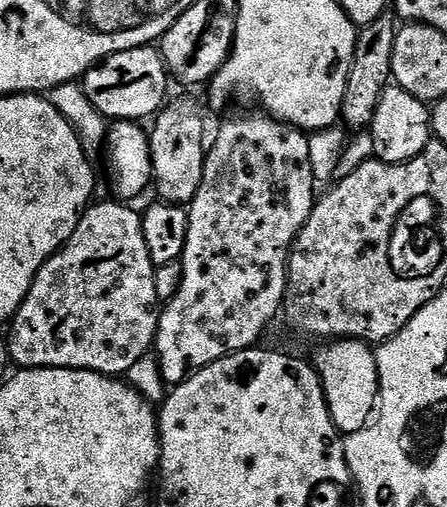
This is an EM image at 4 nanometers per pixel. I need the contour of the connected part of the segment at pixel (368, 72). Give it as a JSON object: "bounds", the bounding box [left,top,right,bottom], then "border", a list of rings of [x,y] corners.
{"bounds":[339,16,398,131],"border":[[[383,16],[379,20],[358,29],[355,56],[351,60],[351,72],[347,76],[347,88],[343,88],[343,100],[339,115],[340,121],[346,122],[344,125],[350,131],[364,131],[366,128],[372,127],[375,108],[379,108],[381,91],[391,82],[395,36],[398,29],[398,23],[389,16]]]}

